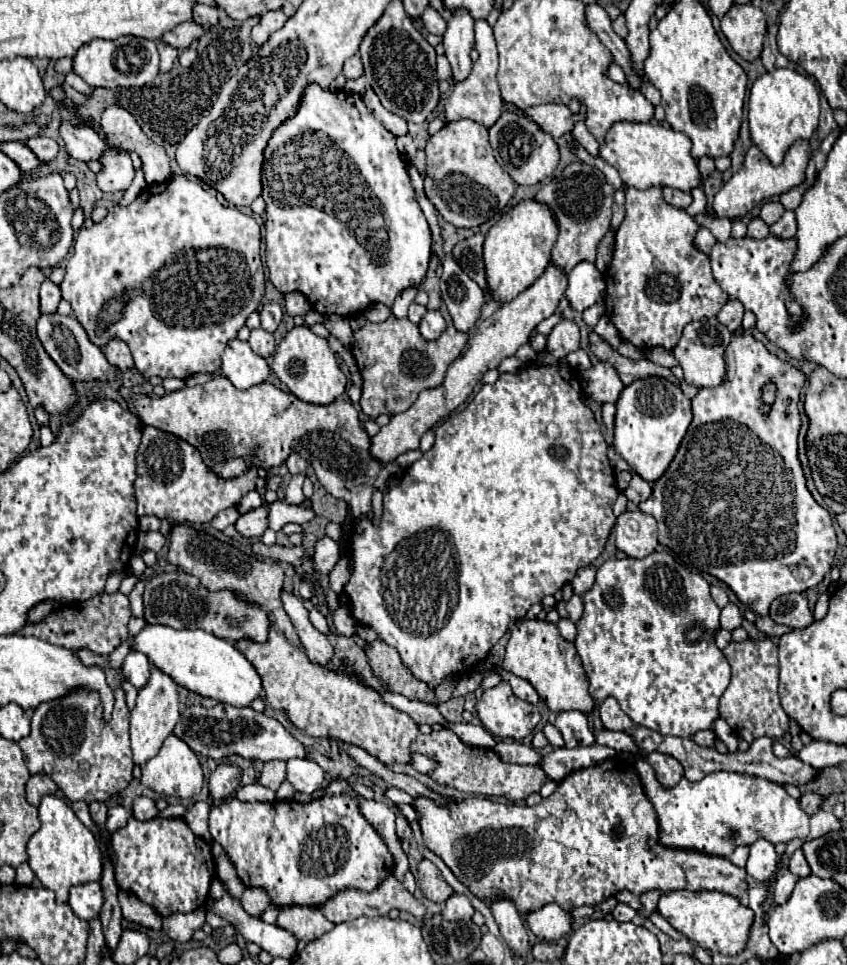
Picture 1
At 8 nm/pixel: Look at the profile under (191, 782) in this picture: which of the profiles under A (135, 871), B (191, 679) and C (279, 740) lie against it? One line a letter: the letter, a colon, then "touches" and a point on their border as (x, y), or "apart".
A: apart
B: apart
C: touches (185, 743)

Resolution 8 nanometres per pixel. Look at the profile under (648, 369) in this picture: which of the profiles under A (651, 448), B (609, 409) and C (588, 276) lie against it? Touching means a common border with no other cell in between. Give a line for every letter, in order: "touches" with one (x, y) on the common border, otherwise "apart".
A: touches (655, 376)
B: apart
C: apart

